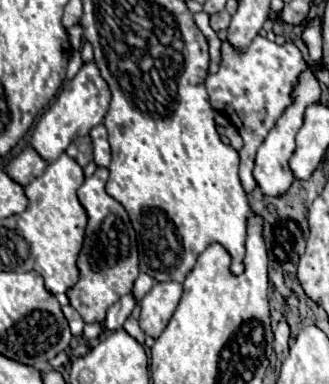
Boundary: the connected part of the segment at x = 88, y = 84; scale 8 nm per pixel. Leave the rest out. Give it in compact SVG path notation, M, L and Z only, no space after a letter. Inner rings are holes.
M88 61L82 65L82 69L78 71L78 75L72 81L66 81L62 85L60 95L56 97L56 101L48 107L48 111L40 117L40 123L34 129L32 135L32 147L46 159L46 161L54 161L60 157L60 153L66 151L66 147L76 141L78 137L84 137L90 133L92 127L96 127L108 107L110 107L110 87L108 83L102 79L100 69L96 67L94 61Z

